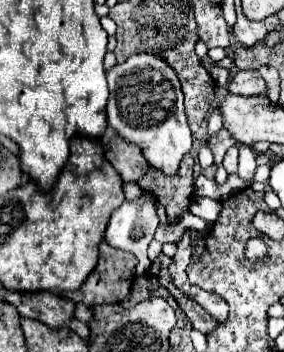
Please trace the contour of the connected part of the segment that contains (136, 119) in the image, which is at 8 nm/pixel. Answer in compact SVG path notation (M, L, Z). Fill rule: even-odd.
M140 52L112 66L106 74L110 84L106 108L108 124L128 142L138 144L150 166L168 176L174 174L182 156L192 148L192 134L184 114L184 96L174 68L170 68L162 56Z

